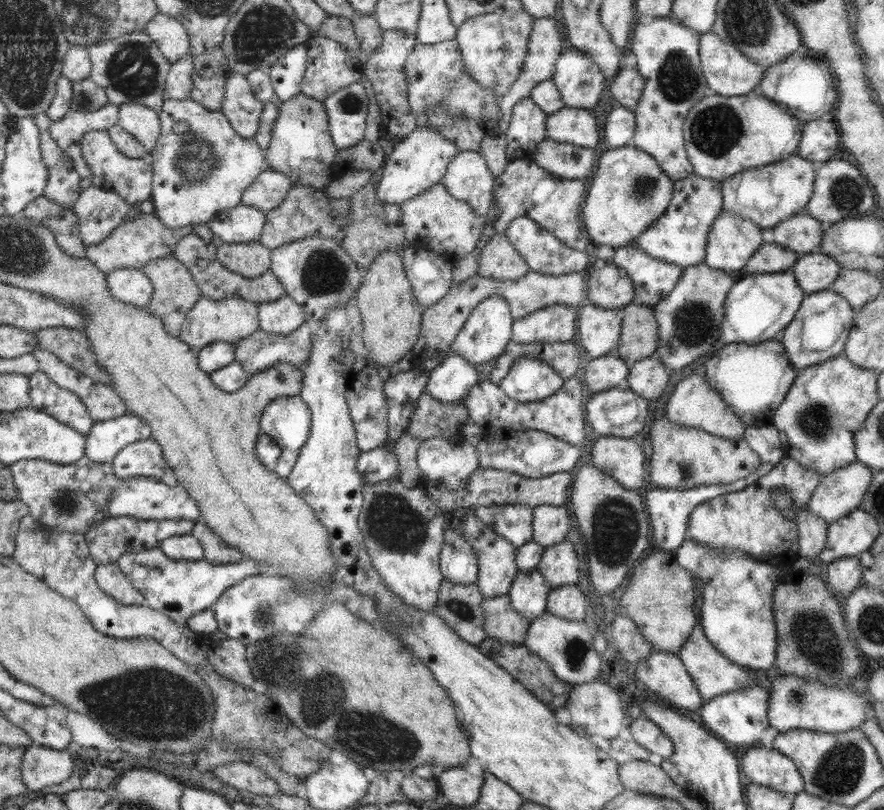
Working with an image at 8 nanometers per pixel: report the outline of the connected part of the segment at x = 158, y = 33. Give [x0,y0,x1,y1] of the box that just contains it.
[142,13,193,63]

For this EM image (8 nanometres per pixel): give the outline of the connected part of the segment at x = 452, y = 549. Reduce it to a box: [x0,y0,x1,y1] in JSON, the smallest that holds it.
[439,527,479,584]

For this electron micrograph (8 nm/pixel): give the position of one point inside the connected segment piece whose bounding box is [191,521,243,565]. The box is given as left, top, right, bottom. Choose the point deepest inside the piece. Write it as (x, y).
(216, 551)

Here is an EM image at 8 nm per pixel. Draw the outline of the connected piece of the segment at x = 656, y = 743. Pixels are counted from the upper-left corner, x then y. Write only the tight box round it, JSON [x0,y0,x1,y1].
[630,714,674,759]

